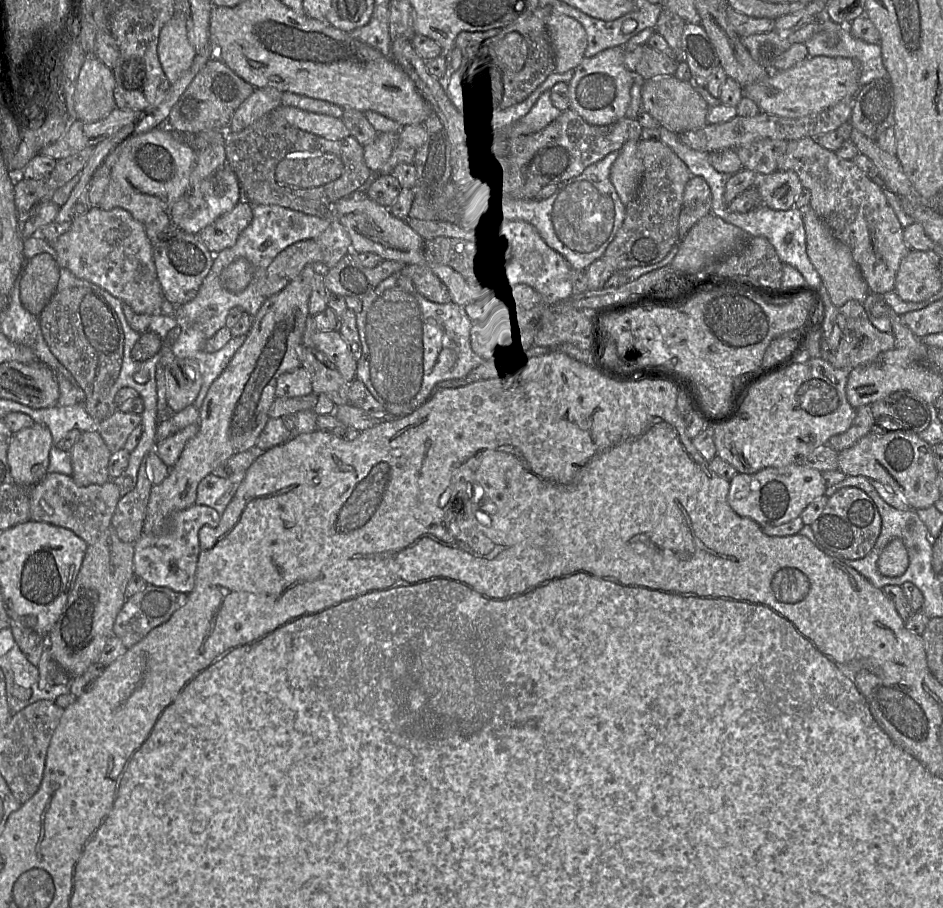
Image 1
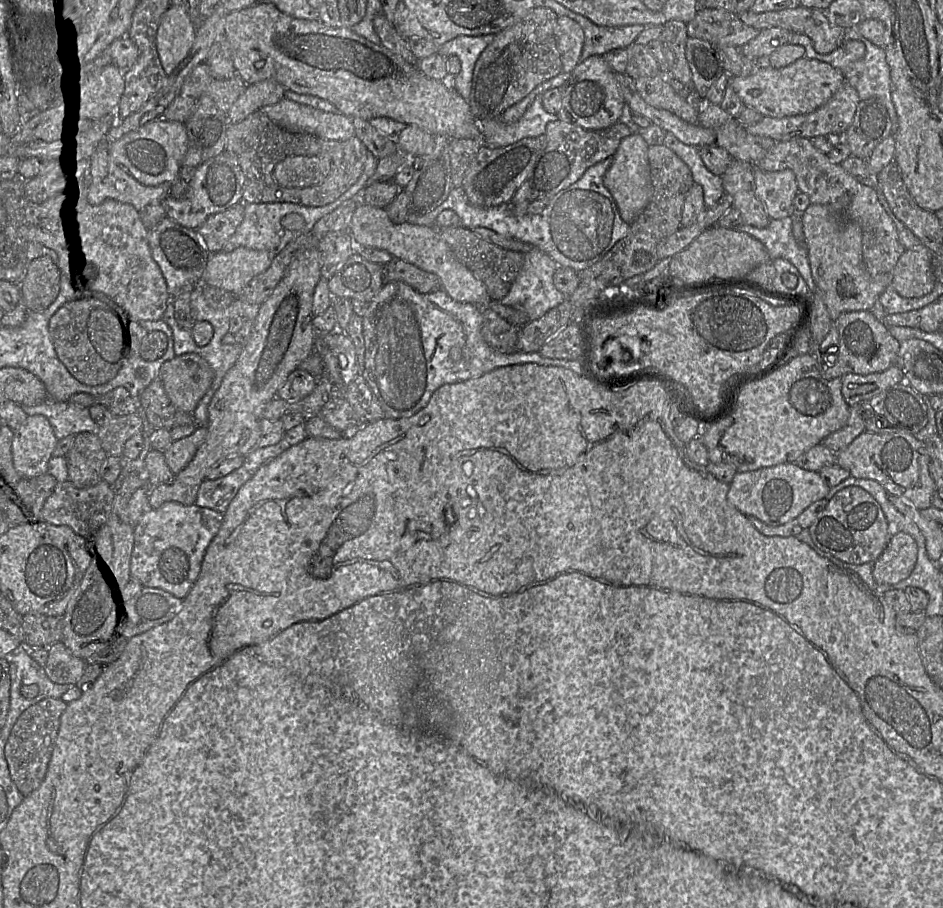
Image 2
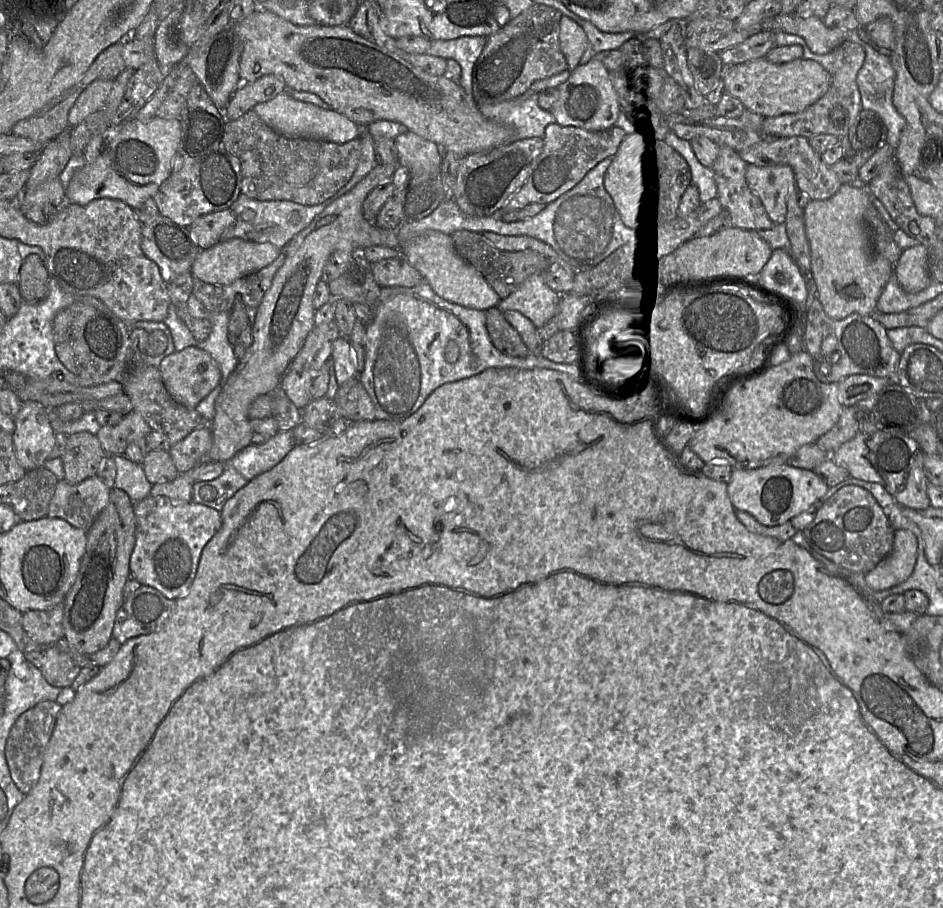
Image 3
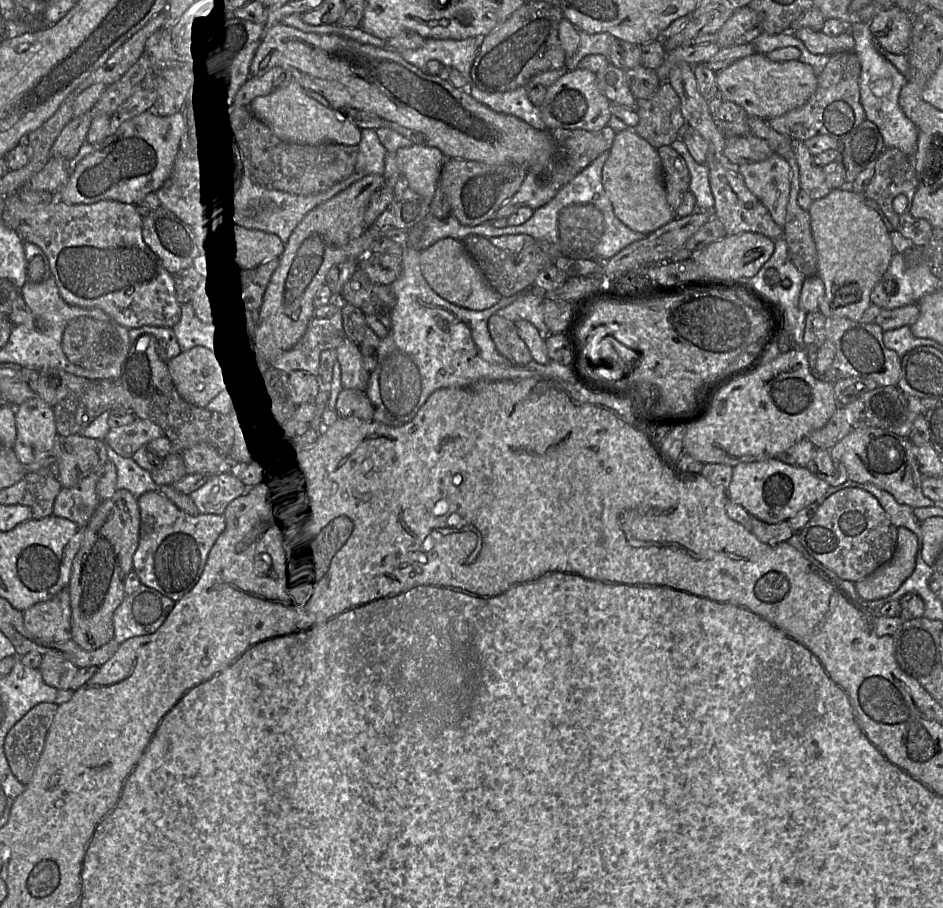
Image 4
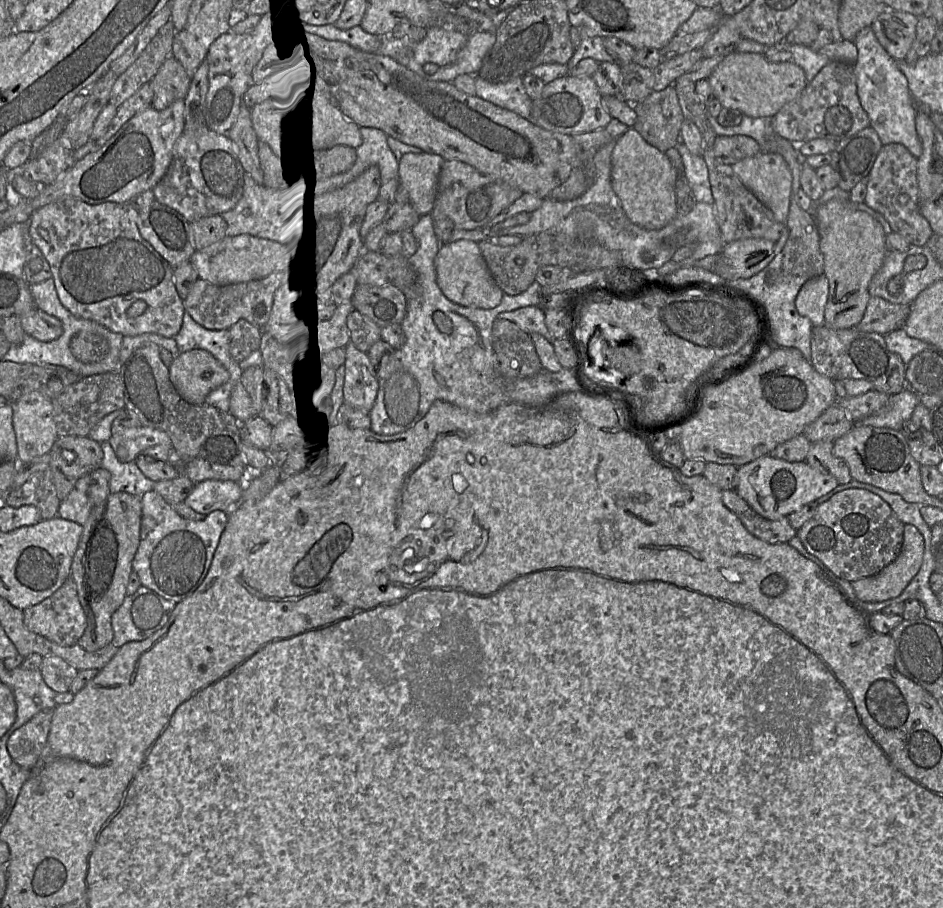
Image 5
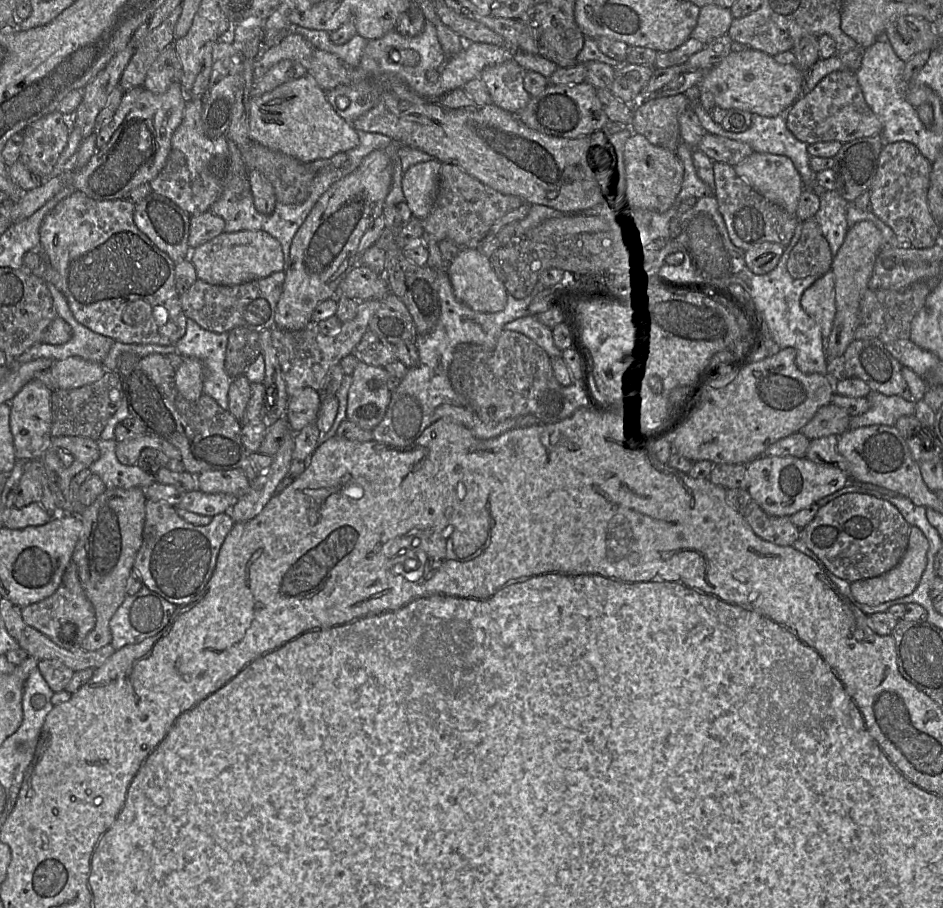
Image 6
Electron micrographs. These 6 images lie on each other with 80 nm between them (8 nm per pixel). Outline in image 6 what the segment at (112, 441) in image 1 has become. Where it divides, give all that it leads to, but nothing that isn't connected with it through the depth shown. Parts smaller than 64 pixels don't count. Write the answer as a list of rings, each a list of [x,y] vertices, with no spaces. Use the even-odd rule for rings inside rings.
[[[147,434],[117,442],[115,452],[121,464],[130,466],[138,463],[141,452],[146,448],[160,450],[169,459],[181,460],[181,454],[176,447],[162,439],[151,437]]]

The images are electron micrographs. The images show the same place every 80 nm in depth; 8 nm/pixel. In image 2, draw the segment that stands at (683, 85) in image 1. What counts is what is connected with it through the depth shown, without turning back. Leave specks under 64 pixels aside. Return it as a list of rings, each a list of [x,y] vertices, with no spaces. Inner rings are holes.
[[[659,74],[655,77],[639,77],[635,83],[647,104],[667,110],[690,124],[698,124],[701,104],[689,102],[674,90],[670,80]]]

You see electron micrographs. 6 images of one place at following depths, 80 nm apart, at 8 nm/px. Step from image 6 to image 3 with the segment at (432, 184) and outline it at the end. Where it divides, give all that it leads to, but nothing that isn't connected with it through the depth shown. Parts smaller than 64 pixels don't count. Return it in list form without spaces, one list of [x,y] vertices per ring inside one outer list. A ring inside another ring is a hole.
[[[406,131],[395,139],[400,165],[406,166],[412,174],[438,171],[440,169],[443,150],[432,141]]]

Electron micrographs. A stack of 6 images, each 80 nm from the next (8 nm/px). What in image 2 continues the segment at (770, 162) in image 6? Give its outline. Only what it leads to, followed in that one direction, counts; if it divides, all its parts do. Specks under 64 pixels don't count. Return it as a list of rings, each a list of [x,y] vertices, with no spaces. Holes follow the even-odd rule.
[[[791,169],[782,171],[754,170],[755,194],[763,203],[770,219],[791,216],[793,200],[799,192],[796,175]]]

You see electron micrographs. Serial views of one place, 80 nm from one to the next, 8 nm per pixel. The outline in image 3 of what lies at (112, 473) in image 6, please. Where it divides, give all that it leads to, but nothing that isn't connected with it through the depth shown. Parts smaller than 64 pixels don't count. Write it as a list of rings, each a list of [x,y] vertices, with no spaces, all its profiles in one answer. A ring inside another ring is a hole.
[[[114,455],[116,464],[115,488],[126,492],[133,503],[149,496],[152,484],[147,480],[144,469],[124,455]]]

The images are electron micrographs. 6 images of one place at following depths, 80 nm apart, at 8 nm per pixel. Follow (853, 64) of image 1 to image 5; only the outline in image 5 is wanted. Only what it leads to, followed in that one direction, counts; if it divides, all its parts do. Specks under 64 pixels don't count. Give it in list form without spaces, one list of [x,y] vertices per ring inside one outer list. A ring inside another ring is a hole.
[[[733,52],[724,57],[708,80],[723,107],[737,109],[751,118],[769,119],[808,84],[804,70],[793,61],[774,63],[762,54],[746,52]]]

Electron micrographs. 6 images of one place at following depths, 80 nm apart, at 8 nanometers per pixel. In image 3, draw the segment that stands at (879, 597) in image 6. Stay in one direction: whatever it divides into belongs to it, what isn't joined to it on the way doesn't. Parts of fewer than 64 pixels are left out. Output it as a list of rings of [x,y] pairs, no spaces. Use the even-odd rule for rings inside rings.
[[[905,529],[895,530],[890,553],[865,573],[866,585],[875,591],[889,589],[907,580],[917,560],[917,537]]]

